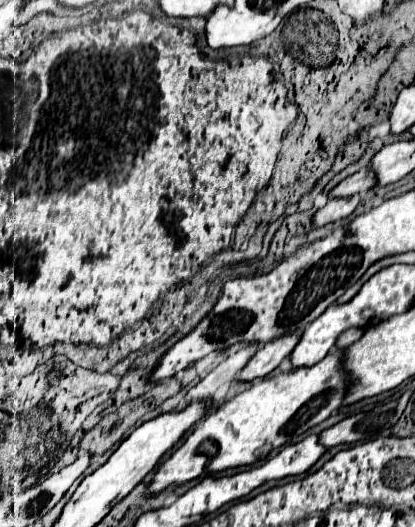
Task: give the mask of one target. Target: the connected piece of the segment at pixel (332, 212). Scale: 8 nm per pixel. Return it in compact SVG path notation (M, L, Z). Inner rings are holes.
M352 195L352 197L334 197L328 199L328 203L314 215L314 221L318 227L324 227L332 221L338 221L342 217L348 217L360 203L360 195Z

